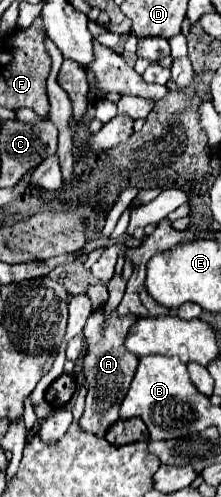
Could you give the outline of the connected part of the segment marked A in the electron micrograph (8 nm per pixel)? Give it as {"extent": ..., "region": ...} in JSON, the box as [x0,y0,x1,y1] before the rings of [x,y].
{"extent":[79,311,139,439],"region":[[[103,311],[101,313],[91,313],[85,325],[85,337],[87,337],[87,353],[83,359],[83,373],[85,379],[89,383],[89,391],[87,391],[87,403],[85,403],[85,411],[79,419],[79,427],[87,433],[97,435],[99,439],[105,437],[107,429],[119,421],[119,407],[121,407],[121,399],[125,397],[131,379],[135,375],[135,367],[139,363],[139,357],[135,357],[133,353],[129,353],[123,347],[123,339],[129,331],[129,327],[137,321],[135,315],[127,315],[121,317],[117,313],[113,313],[111,321],[107,323],[107,327],[103,329]]]}

